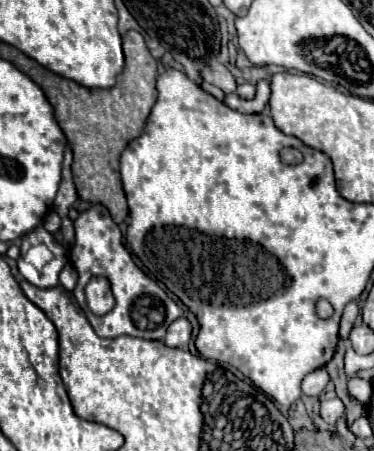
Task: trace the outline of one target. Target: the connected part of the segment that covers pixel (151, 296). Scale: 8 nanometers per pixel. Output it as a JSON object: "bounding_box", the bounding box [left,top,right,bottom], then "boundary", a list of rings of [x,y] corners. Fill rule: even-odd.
{"bounding_box":[70,203,182,339],"boundary":[[[100,203],[92,205],[90,209],[82,211],[80,217],[74,221],[76,229],[76,243],[70,249],[70,263],[78,271],[78,285],[74,289],[74,297],[82,311],[86,313],[92,329],[98,337],[120,337],[120,335],[132,335],[142,339],[162,339],[166,335],[168,325],[182,315],[182,309],[166,295],[166,291],[152,281],[136,263],[132,261],[132,255],[126,251],[122,243],[122,231],[112,221],[108,209]],[[92,277],[106,277],[110,281],[116,305],[110,313],[100,317],[100,323],[96,323],[96,315],[88,311],[86,299],[84,299],[84,287]]]}

